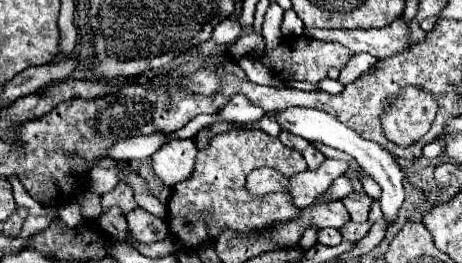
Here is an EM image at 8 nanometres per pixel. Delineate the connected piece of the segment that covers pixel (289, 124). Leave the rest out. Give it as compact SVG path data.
M287 108L287 110L281 110L281 112L265 112L265 116L275 116L281 130L287 130L291 134L297 134L309 142L323 142L331 148L337 148L337 150L343 150L347 152L351 158L355 158L359 162L361 168L365 168L369 172L371 178L375 178L375 182L383 188L383 194L379 198L381 202L381 212L383 212L383 218L387 218L387 224L391 226L395 220L397 220L397 212L405 200L405 194L403 194L403 174L399 170L399 164L397 160L387 152L383 150L379 144L375 142L369 142L369 140L363 140L359 134L355 134L355 130L351 130L349 126L341 124L339 120L335 120L333 116L321 112L321 110L313 110L313 108Z

